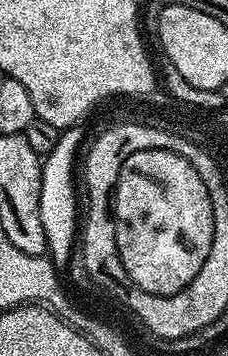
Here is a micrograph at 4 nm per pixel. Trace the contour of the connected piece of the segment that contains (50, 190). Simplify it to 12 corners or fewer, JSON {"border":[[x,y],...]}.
{"border":[[83,124],[42,162],[40,221],[62,269],[76,243],[74,159]]}

